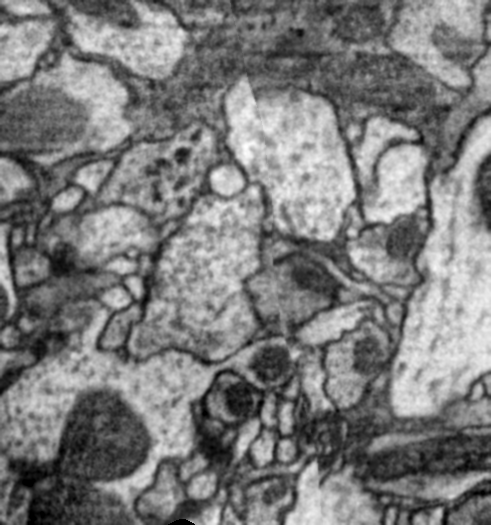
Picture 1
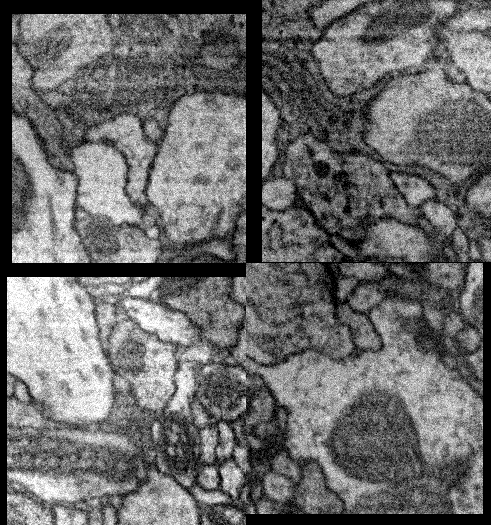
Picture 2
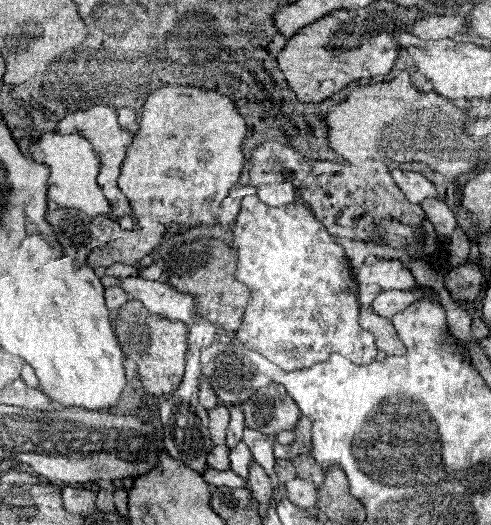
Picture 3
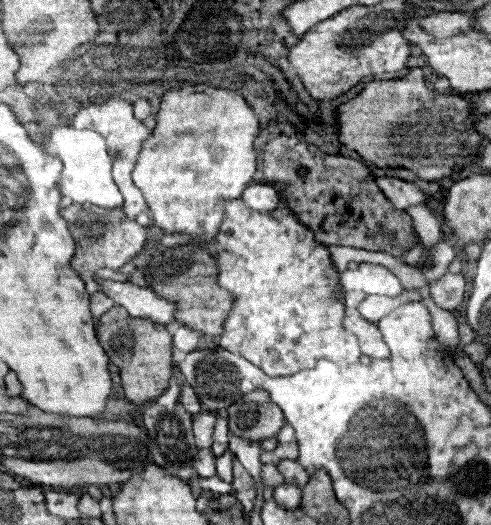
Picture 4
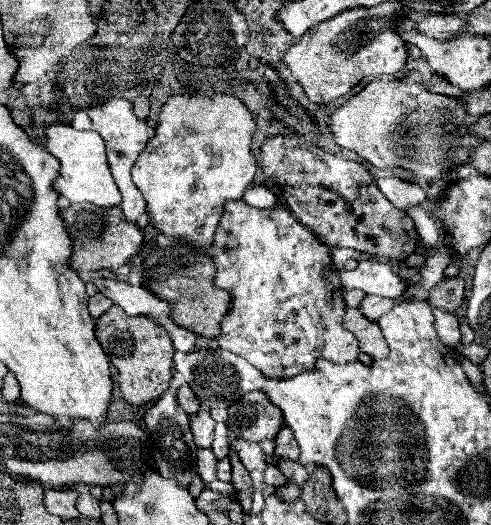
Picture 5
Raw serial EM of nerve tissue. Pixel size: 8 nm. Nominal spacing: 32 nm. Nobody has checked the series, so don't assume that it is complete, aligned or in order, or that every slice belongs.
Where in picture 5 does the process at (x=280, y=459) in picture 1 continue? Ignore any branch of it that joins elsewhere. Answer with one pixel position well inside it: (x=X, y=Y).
(x=206, y=462)

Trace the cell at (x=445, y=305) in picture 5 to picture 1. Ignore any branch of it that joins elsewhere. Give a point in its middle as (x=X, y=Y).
(x=28, y=265)

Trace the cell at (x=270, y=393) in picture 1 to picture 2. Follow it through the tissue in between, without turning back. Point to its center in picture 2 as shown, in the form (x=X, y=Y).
(x=227, y=439)

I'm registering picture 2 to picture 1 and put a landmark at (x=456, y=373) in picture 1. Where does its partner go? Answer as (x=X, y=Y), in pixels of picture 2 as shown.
(x=43, y=373)

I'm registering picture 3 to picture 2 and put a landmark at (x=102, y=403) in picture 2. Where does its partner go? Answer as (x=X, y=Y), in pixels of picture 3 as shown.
(x=111, y=384)

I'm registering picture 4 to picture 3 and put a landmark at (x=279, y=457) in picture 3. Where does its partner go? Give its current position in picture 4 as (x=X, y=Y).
(x=264, y=462)

